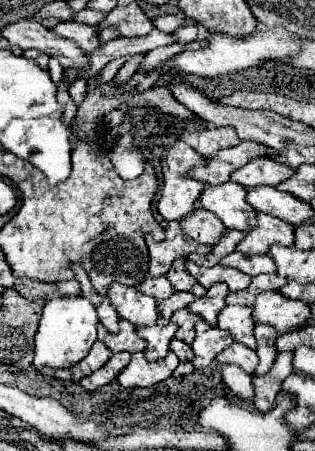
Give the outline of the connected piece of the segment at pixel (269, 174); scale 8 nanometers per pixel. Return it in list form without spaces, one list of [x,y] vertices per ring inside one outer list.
[[[252,158],[246,166],[234,170],[230,174],[232,182],[238,182],[246,188],[254,188],[254,186],[262,186],[262,184],[270,184],[276,186],[278,182],[290,178],[292,168],[288,168],[286,164],[280,164],[272,158]]]

